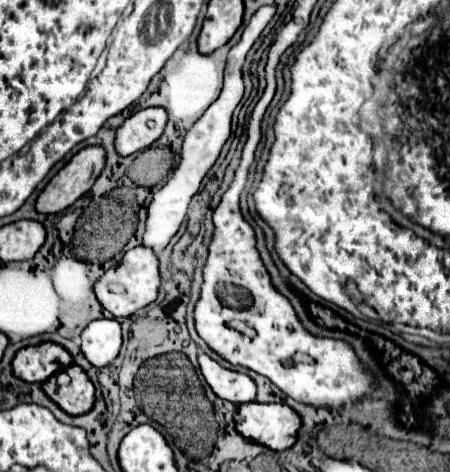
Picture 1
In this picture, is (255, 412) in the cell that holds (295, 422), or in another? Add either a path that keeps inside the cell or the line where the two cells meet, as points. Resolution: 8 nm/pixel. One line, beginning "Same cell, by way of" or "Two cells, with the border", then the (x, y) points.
Same cell, by way of (275, 424)

